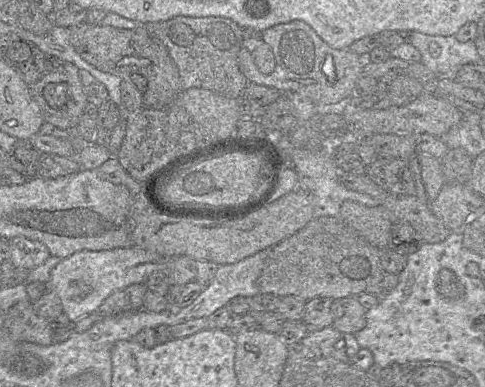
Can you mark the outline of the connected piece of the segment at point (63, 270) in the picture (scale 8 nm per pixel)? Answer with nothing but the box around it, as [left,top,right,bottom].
[47,246,169,322]

